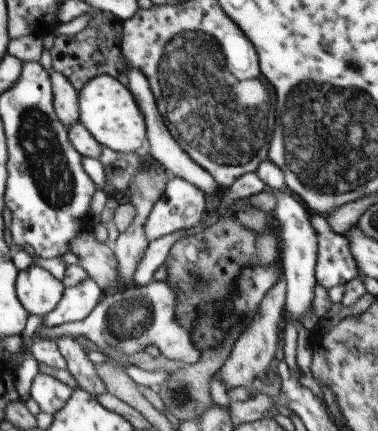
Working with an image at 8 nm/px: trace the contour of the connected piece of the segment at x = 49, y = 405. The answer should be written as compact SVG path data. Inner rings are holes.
M39 373L31 384L31 396L43 413L55 415L70 400L73 390L59 380Z

